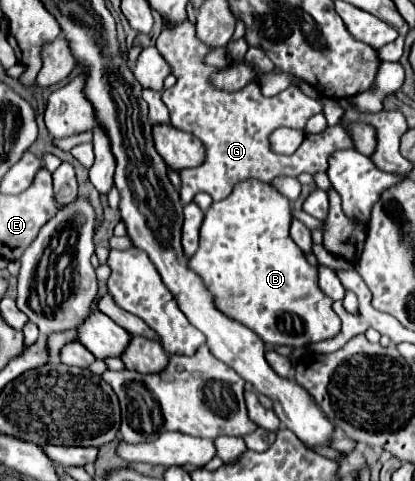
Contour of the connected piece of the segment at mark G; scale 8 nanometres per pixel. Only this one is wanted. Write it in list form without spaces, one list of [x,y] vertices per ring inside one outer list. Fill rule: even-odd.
[[[183,19],[181,23],[163,21],[163,31],[157,39],[157,49],[171,63],[173,75],[177,77],[177,85],[173,89],[163,91],[163,103],[169,107],[171,123],[177,129],[185,129],[195,137],[203,137],[207,147],[205,161],[199,167],[183,169],[181,177],[181,201],[187,205],[201,191],[209,193],[213,201],[225,199],[233,185],[255,177],[261,181],[273,181],[275,177],[299,177],[301,173],[317,175],[327,173],[329,157],[341,149],[353,149],[353,139],[347,133],[345,125],[339,123],[335,127],[325,129],[321,135],[305,133],[303,145],[291,155],[277,155],[269,149],[269,133],[277,127],[295,127],[305,131],[305,123],[311,115],[322,111],[317,99],[305,95],[299,87],[289,87],[275,97],[265,97],[257,81],[247,83],[247,87],[239,91],[223,91],[213,83],[213,75],[223,71],[225,67],[213,67],[205,63],[207,53],[215,51],[215,47],[203,43],[195,35],[195,23]]]

